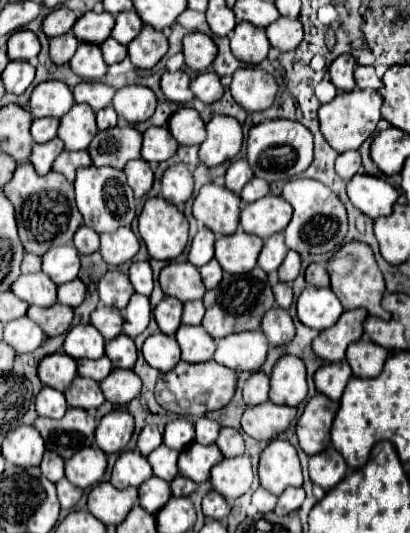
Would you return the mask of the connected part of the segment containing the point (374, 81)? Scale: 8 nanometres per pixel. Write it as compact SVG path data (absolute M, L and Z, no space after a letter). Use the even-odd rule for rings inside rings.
M358 67L354 77L356 77L358 89L380 89L382 87L382 79L376 75L374 67Z

